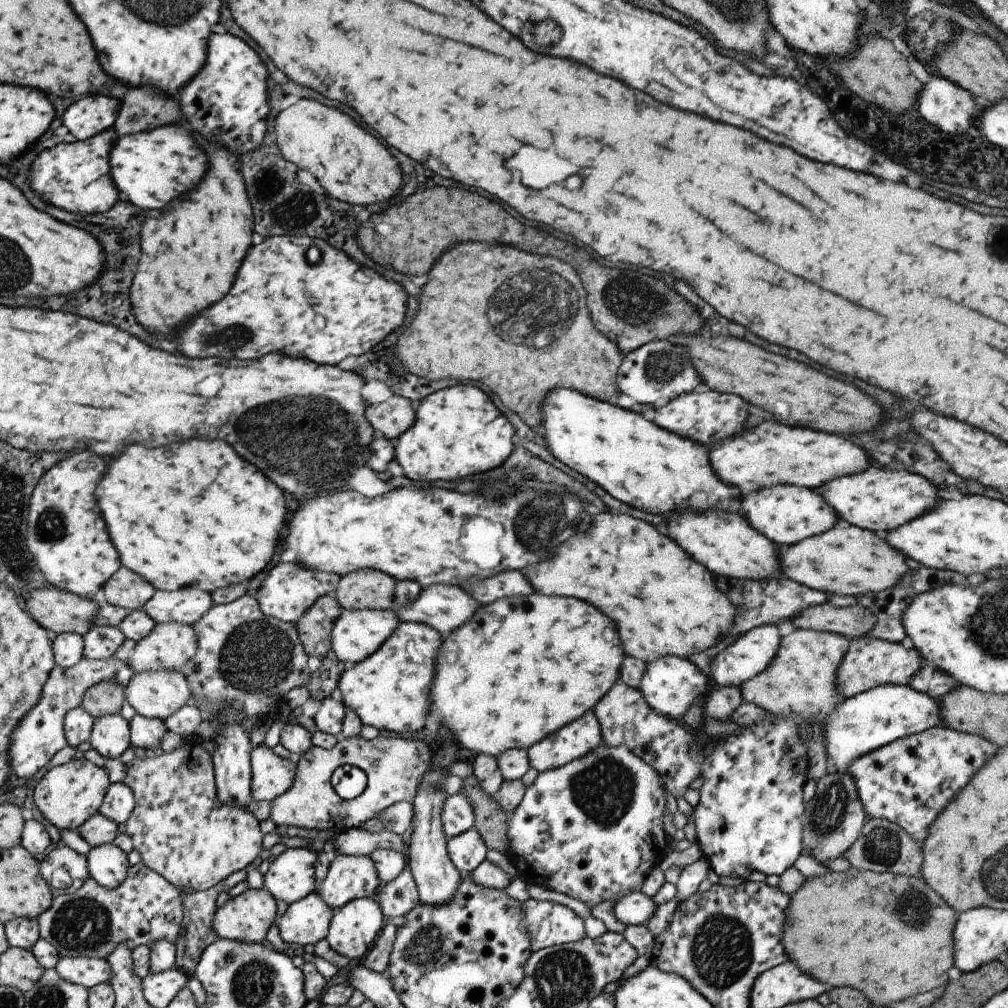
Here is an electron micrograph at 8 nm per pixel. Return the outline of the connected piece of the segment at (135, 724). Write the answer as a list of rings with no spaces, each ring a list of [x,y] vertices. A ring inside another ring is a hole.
[[[135,713],[128,721],[130,744],[149,750],[159,748],[165,734],[162,719],[147,718]]]

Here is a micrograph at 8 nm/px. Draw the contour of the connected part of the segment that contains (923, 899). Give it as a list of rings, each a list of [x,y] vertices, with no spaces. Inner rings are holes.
[[[849,867],[844,873],[825,872],[814,877],[807,877],[803,885],[794,893],[790,894],[789,906],[783,912],[783,934],[781,934],[781,944],[783,950],[787,954],[787,959],[791,960],[801,972],[815,978],[827,988],[835,988],[835,986],[849,986],[855,988],[859,992],[863,992],[867,996],[867,1000],[873,1006],[887,1006],[889,1002],[895,1000],[903,1000],[903,998],[911,998],[917,994],[935,991],[943,984],[947,983],[947,970],[953,966],[953,948],[952,948],[952,930],[956,921],[956,912],[941,898],[935,894],[925,881],[921,878],[913,878],[905,875],[894,875],[889,872],[874,873],[871,871],[860,871],[856,868]],[[899,902],[907,902],[907,908],[899,908]]]

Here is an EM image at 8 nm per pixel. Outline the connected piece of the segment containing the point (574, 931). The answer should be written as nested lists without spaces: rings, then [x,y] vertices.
[[[528,899],[521,902],[521,912],[521,926],[528,931],[532,953],[585,937],[583,919],[562,904]]]

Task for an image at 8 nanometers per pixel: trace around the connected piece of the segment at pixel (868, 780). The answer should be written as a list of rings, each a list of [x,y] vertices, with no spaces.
[[[939,725],[871,750],[853,760],[845,772],[853,778],[857,800],[865,814],[892,822],[921,844],[939,810],[945,808],[949,798],[967,784],[983,760],[995,752],[997,746],[981,736]]]

